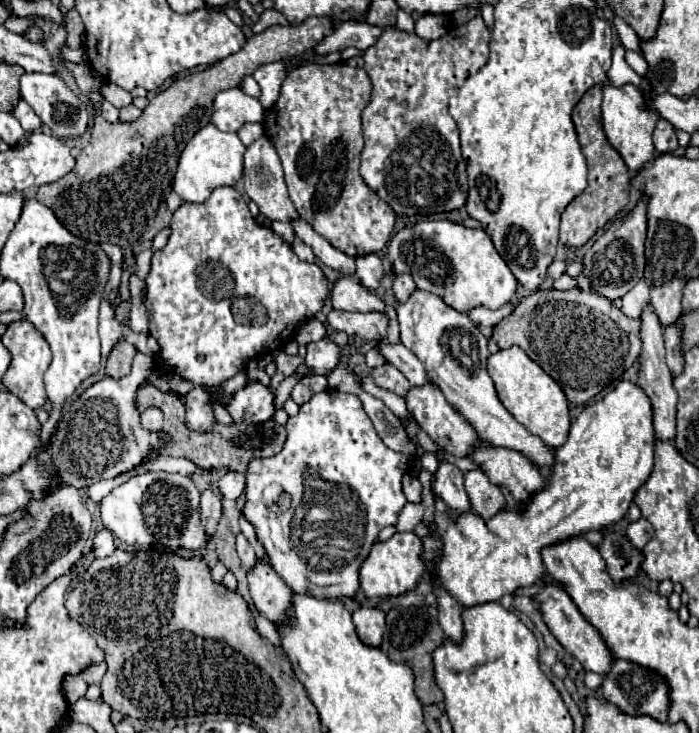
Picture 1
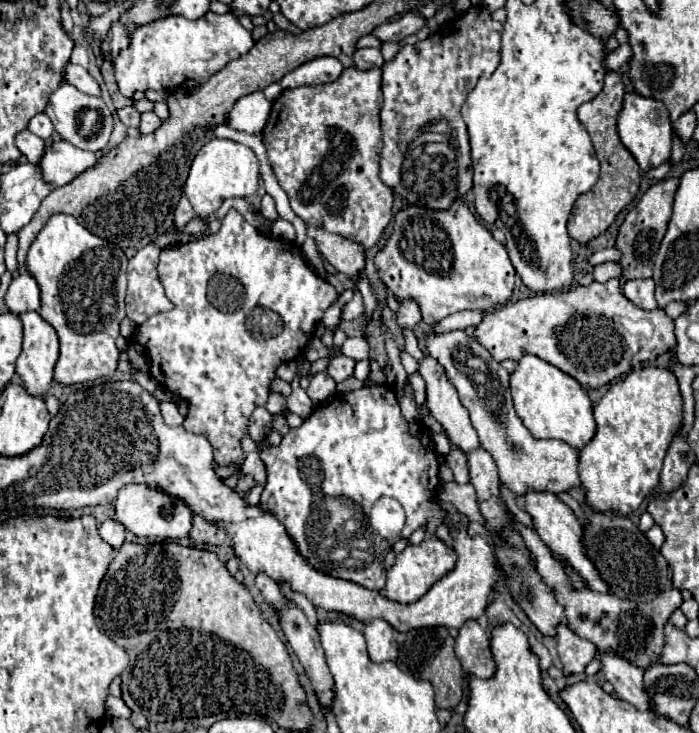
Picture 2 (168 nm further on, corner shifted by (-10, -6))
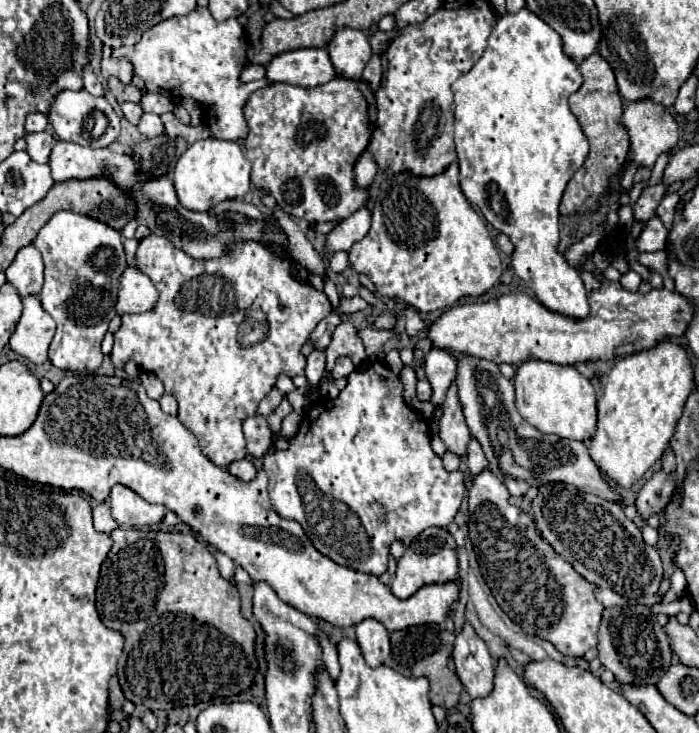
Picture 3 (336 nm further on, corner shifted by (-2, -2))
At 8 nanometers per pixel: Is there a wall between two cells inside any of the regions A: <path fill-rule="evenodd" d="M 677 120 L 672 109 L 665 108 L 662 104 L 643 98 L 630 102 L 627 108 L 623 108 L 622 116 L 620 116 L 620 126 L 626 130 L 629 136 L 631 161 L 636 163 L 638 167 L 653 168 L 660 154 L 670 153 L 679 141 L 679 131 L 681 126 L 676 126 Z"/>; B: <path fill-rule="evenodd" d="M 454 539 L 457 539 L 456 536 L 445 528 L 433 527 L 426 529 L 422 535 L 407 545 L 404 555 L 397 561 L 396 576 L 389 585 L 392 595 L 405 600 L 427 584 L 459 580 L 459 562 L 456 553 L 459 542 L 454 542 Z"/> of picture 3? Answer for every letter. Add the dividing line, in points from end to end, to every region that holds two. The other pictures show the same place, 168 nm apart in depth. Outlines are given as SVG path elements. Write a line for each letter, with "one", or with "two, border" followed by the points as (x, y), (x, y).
A: one
B: one

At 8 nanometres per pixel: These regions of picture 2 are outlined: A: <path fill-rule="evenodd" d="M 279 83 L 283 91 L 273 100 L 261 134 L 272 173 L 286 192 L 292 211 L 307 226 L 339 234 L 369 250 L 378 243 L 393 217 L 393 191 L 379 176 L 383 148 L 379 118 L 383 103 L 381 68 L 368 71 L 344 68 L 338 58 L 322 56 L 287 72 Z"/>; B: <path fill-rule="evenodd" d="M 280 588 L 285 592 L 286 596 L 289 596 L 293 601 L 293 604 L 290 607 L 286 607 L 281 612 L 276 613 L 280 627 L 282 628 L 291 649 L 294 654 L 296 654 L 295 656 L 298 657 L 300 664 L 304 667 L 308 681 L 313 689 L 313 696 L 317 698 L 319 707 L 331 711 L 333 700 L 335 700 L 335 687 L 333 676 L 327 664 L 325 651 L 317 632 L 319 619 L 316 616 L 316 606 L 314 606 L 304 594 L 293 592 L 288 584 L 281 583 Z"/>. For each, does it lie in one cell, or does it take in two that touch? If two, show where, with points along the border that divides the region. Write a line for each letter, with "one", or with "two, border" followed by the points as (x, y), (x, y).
A: two, border (345, 68), (338, 77), (327, 83), (298, 85), (283, 90)
B: two, border (293, 603), (300, 608), (306, 619), (316, 629)

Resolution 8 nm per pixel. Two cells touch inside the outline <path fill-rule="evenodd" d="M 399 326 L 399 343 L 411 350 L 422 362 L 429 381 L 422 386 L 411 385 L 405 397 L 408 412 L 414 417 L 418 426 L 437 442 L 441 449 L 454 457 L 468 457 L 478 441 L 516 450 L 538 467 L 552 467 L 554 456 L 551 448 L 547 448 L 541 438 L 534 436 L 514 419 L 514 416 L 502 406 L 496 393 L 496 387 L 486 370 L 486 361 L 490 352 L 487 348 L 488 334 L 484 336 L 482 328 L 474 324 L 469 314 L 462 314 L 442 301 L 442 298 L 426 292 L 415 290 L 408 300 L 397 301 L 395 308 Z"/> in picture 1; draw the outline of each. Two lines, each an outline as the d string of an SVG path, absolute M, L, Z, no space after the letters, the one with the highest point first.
M417 289L408 300L397 301L395 312L399 326L399 343L404 344L418 357L429 381L434 382L442 390L446 400L470 422L479 441L516 450L538 467L552 467L554 456L551 448L547 448L541 438L530 434L502 406L494 382L486 370L486 361L491 354L487 348L488 334L482 334L484 330L470 320L469 314L454 310L436 294Z
M426 381L422 386L411 385L405 397L408 412L414 417L418 426L437 442L441 449L454 457L468 457L474 446L478 444L479 437L476 435L470 422L462 417L462 414L446 400L442 390L432 381Z

